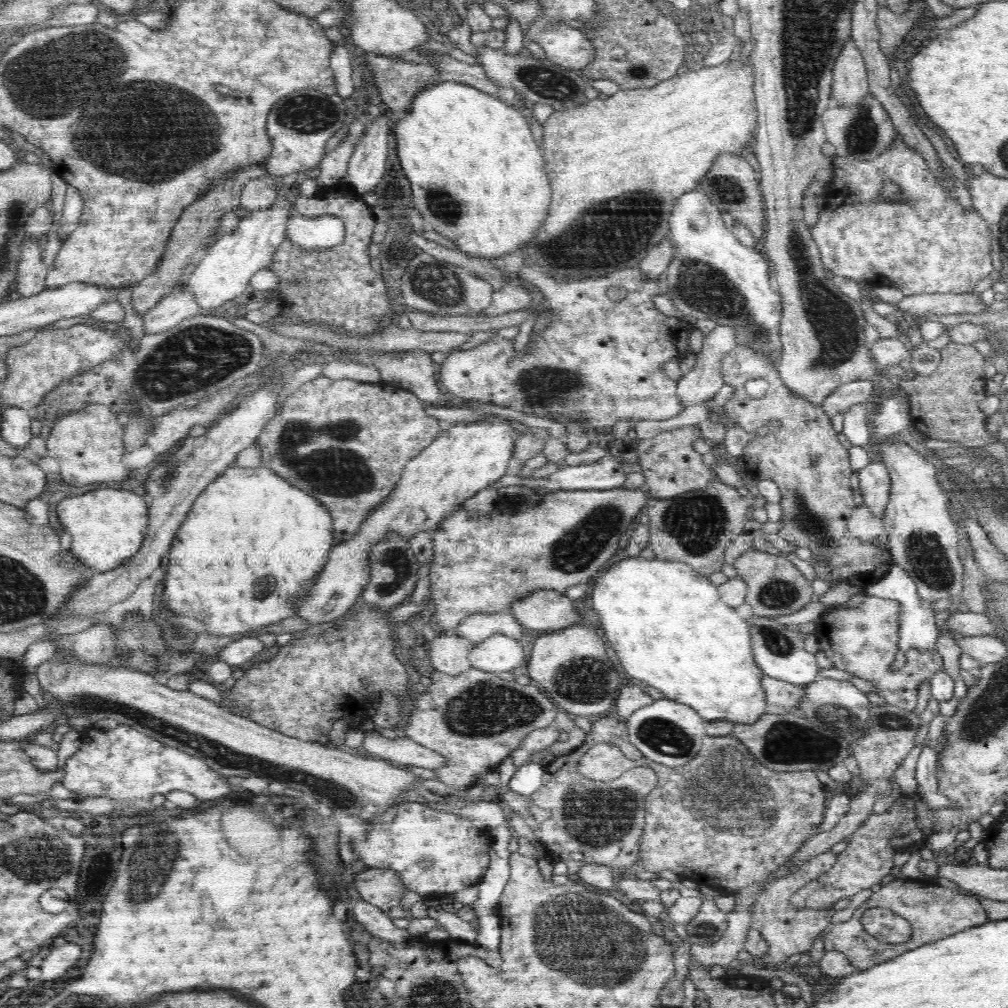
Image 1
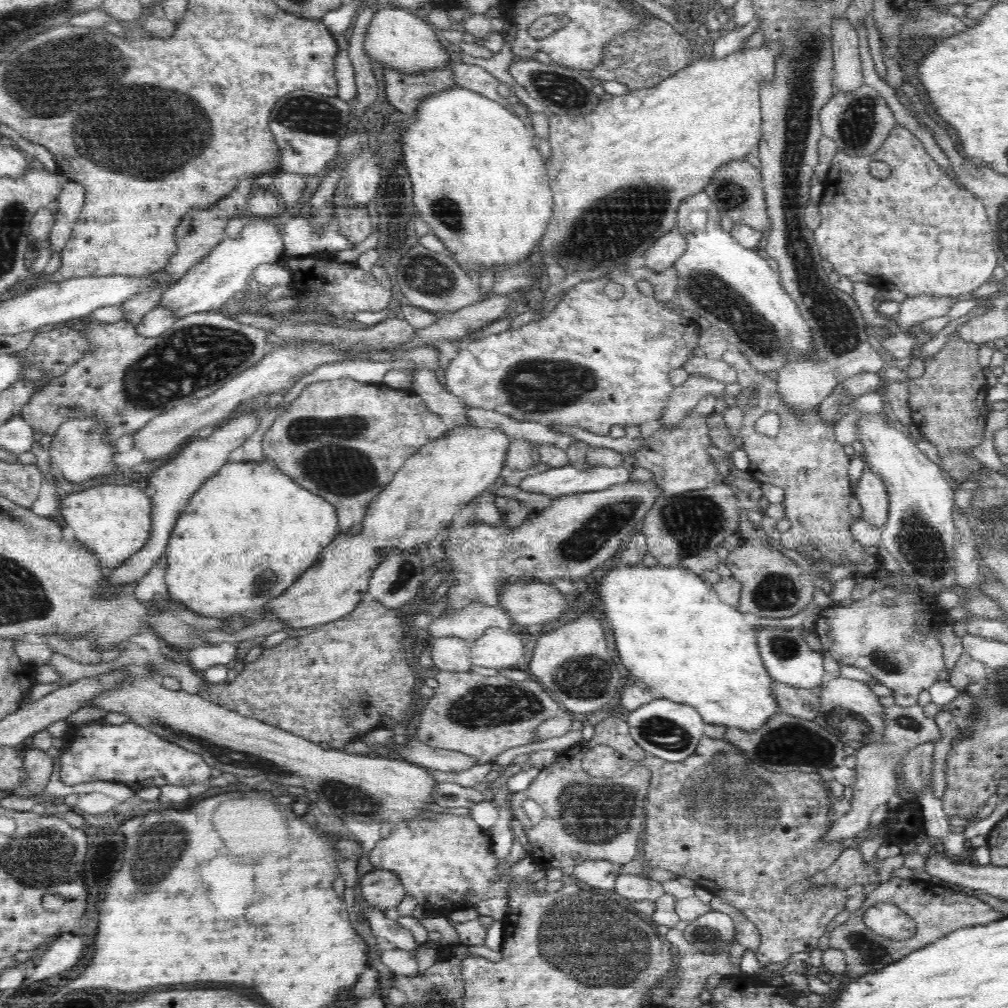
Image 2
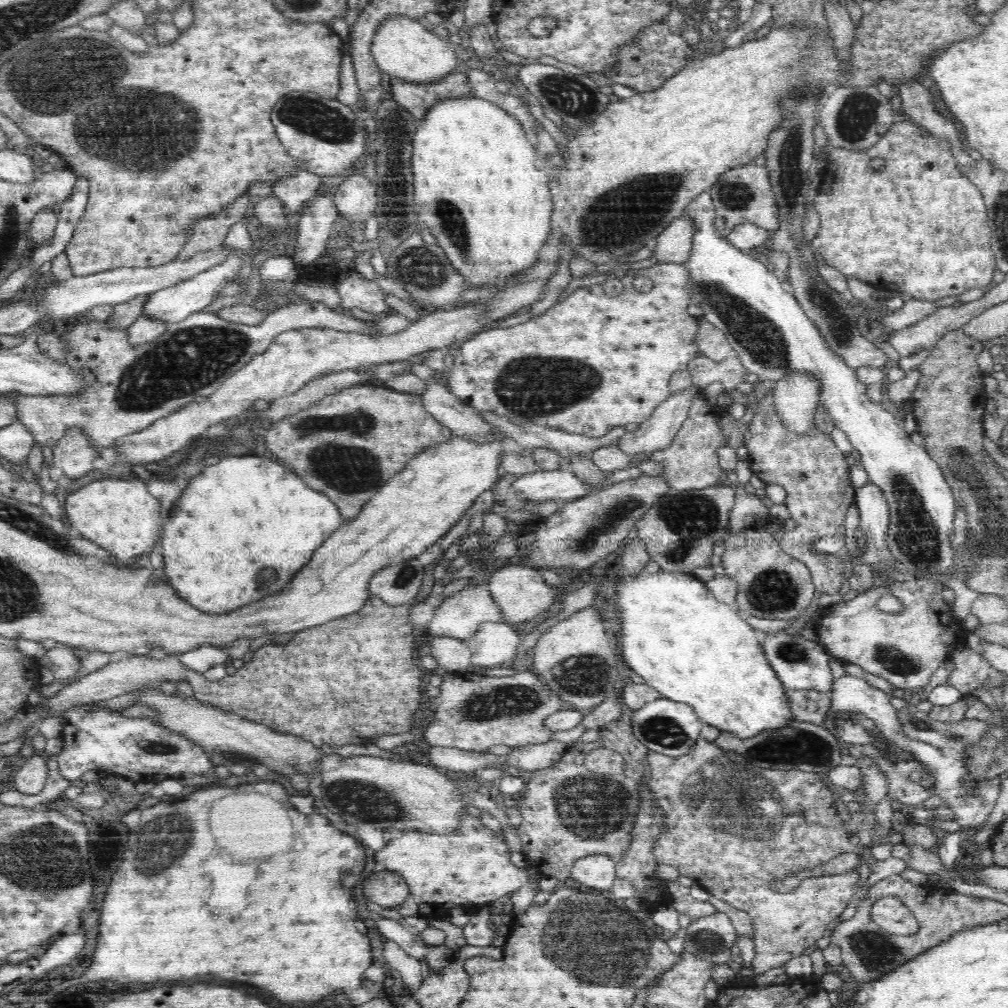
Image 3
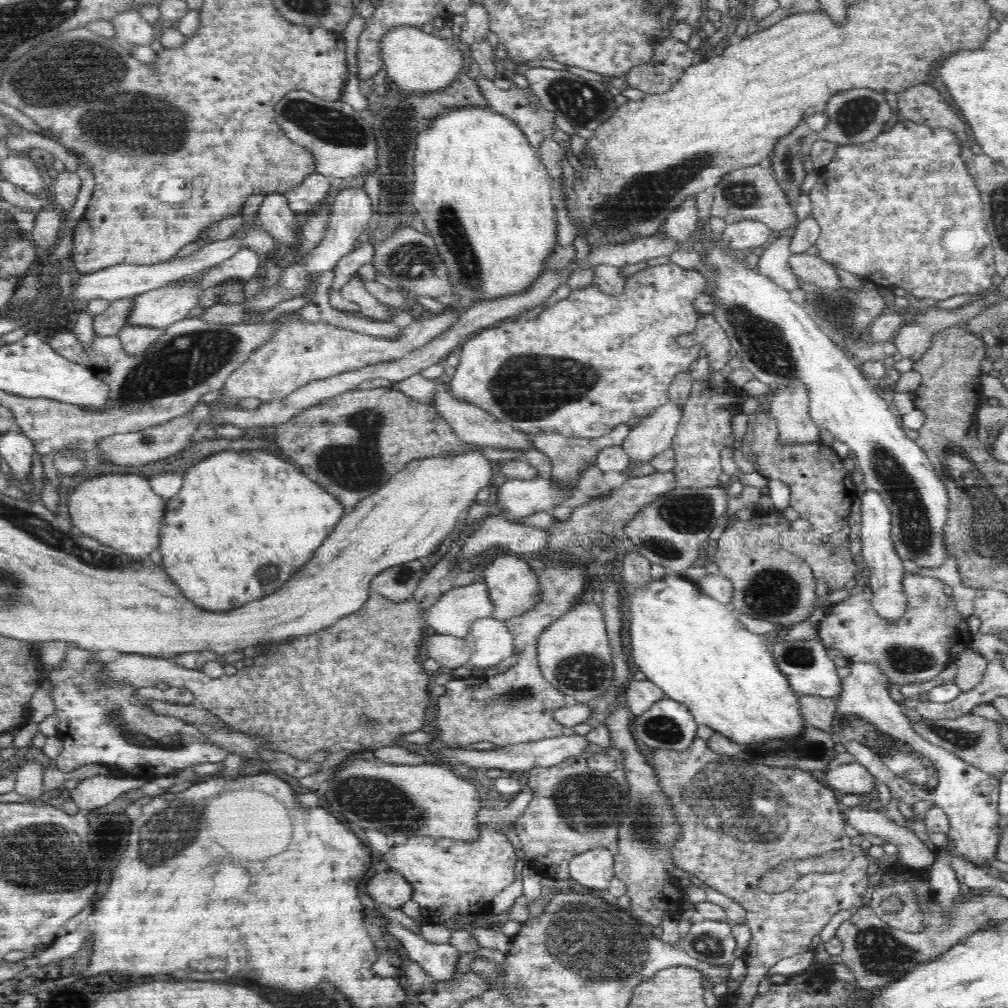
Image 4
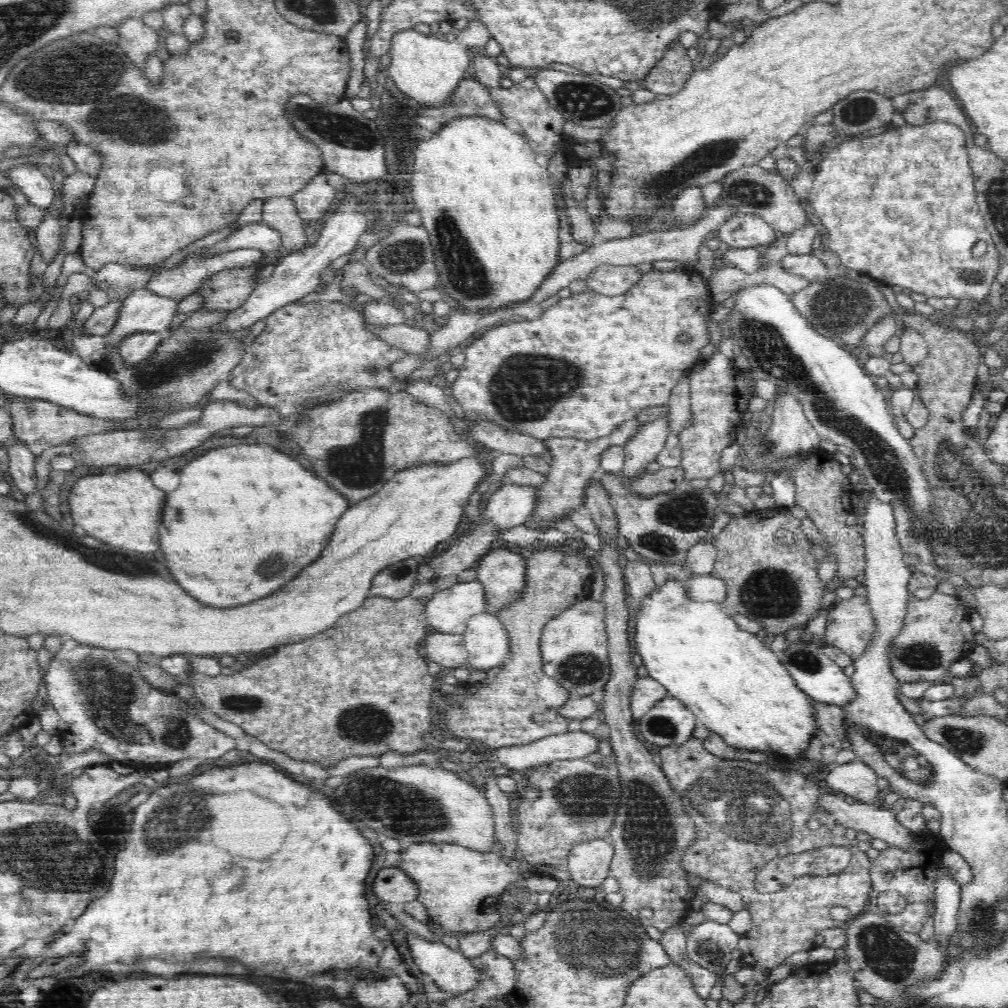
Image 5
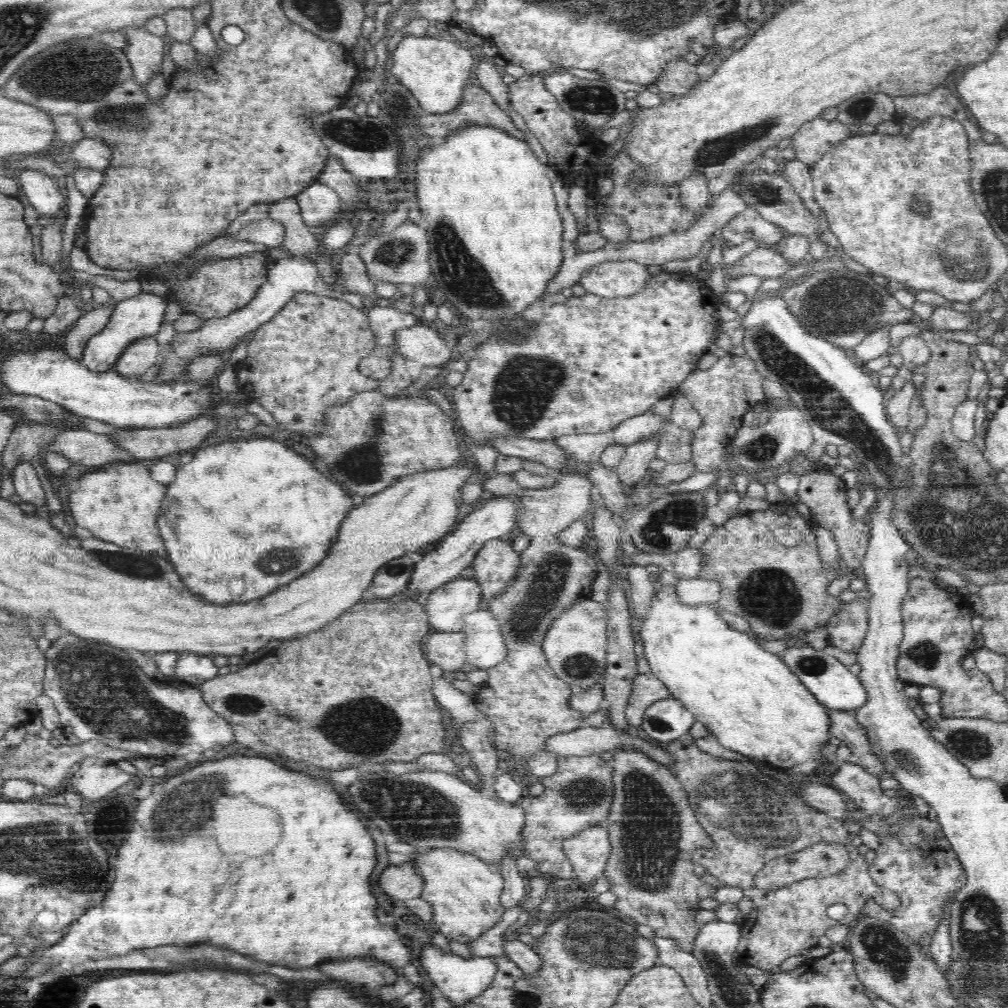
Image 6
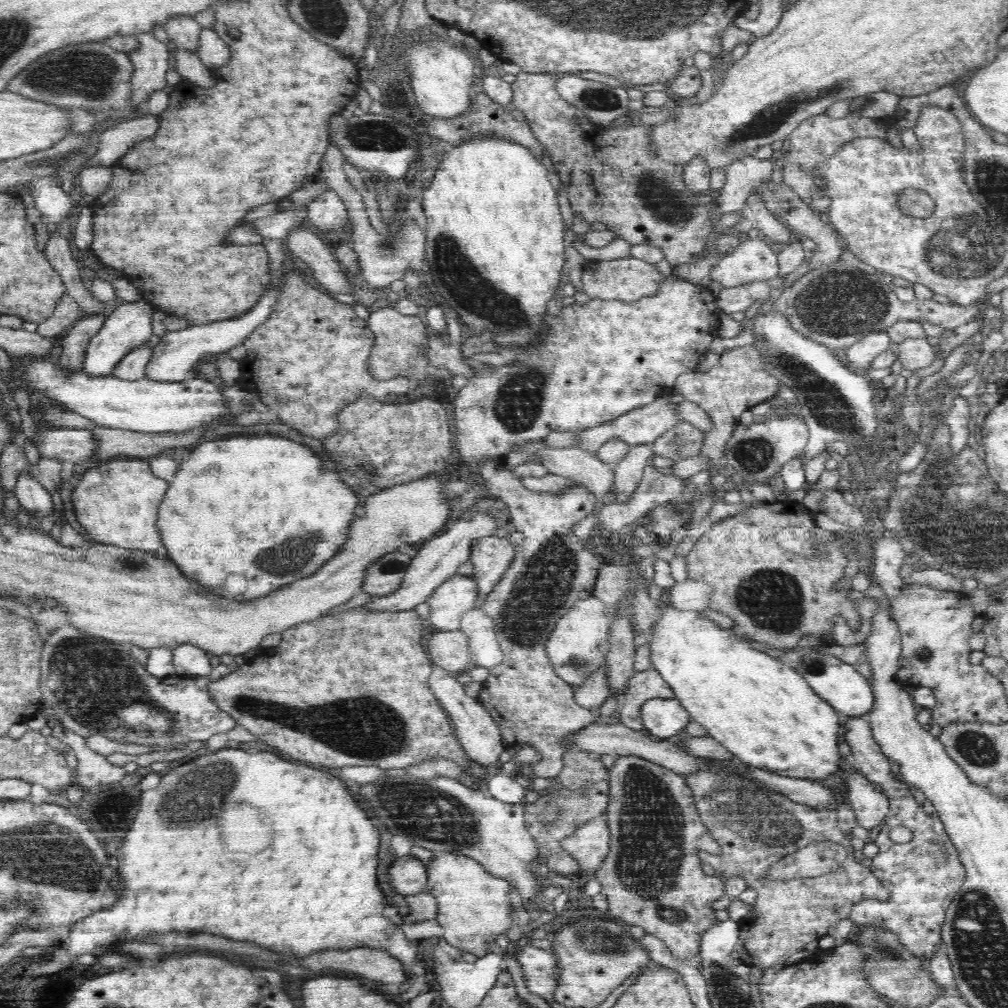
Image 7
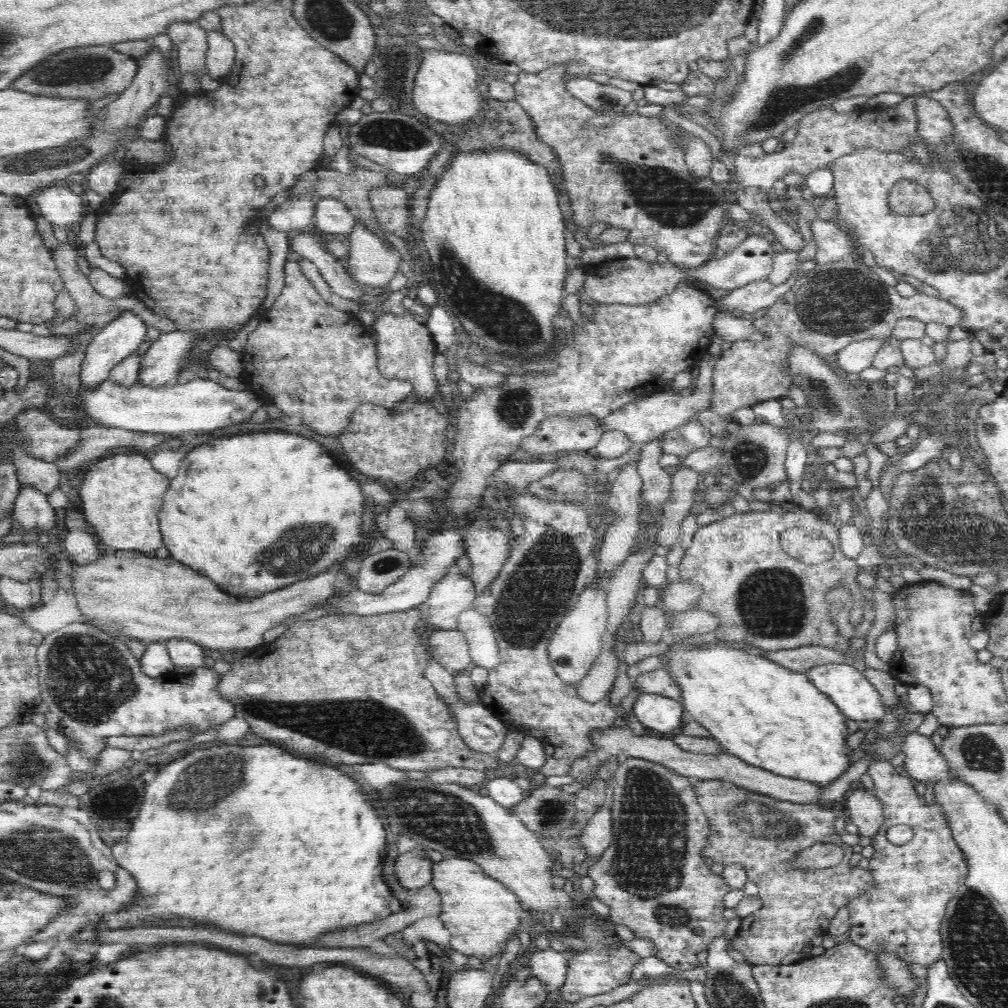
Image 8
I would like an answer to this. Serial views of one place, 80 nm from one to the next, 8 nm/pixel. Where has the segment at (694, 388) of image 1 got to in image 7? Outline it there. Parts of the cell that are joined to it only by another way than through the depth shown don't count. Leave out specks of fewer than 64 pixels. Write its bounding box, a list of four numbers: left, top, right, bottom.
[613,445,653,504]

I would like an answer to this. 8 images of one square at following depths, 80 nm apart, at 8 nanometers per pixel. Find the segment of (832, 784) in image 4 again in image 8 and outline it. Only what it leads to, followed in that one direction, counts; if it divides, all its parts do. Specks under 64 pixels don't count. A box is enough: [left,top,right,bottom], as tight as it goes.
[846,788,885,837]

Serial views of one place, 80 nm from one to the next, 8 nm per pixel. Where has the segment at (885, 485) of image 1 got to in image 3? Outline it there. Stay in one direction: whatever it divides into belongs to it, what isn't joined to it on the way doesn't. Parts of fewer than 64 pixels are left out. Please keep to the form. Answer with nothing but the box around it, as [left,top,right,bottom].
[855,480,896,568]

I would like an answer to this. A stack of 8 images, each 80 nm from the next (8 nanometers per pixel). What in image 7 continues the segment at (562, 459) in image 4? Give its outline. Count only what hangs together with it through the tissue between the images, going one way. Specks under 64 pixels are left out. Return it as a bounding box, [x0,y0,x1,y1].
[478,394,680,778]

